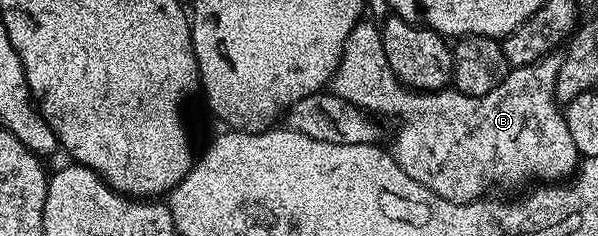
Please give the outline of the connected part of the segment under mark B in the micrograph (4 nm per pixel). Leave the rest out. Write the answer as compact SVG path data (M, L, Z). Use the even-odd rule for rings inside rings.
M361 21L354 25L350 37L346 37L344 56L340 59L330 87L335 94L366 112L381 111L384 115L404 119L396 131L390 154L404 170L406 177L418 181L446 201L469 203L485 198L495 183L500 187L520 187L523 183L531 184L533 181L552 185L576 174L582 156L574 145L574 137L570 137L570 129L566 129L561 104L556 101L556 82L563 61L563 54L553 53L543 55L530 65L511 68L502 85L498 85L498 89L490 89L490 93L482 97L464 95L455 89L413 91L400 82L394 69L390 69L380 27L371 21Z

